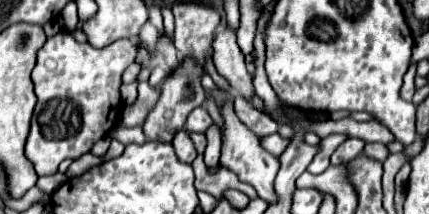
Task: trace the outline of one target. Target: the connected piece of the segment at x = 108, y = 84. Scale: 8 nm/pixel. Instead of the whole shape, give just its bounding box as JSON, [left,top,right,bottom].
[26,31,134,175]

